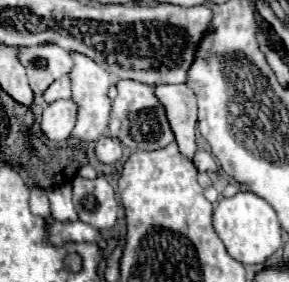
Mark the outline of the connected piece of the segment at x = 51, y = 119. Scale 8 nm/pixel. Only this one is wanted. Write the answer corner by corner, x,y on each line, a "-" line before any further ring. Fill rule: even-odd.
71,99
55,101
43,109
41,117
41,131
51,141
65,141
77,119
77,105

